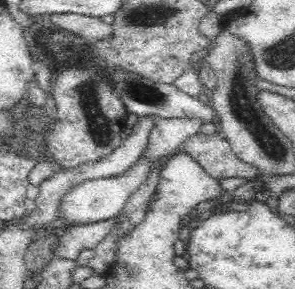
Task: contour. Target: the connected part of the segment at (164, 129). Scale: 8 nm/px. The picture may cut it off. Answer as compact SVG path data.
M196 115L189 117L160 118L149 136L148 144L142 155L163 162L167 157L180 154L181 145L187 137L199 134L205 122Z

